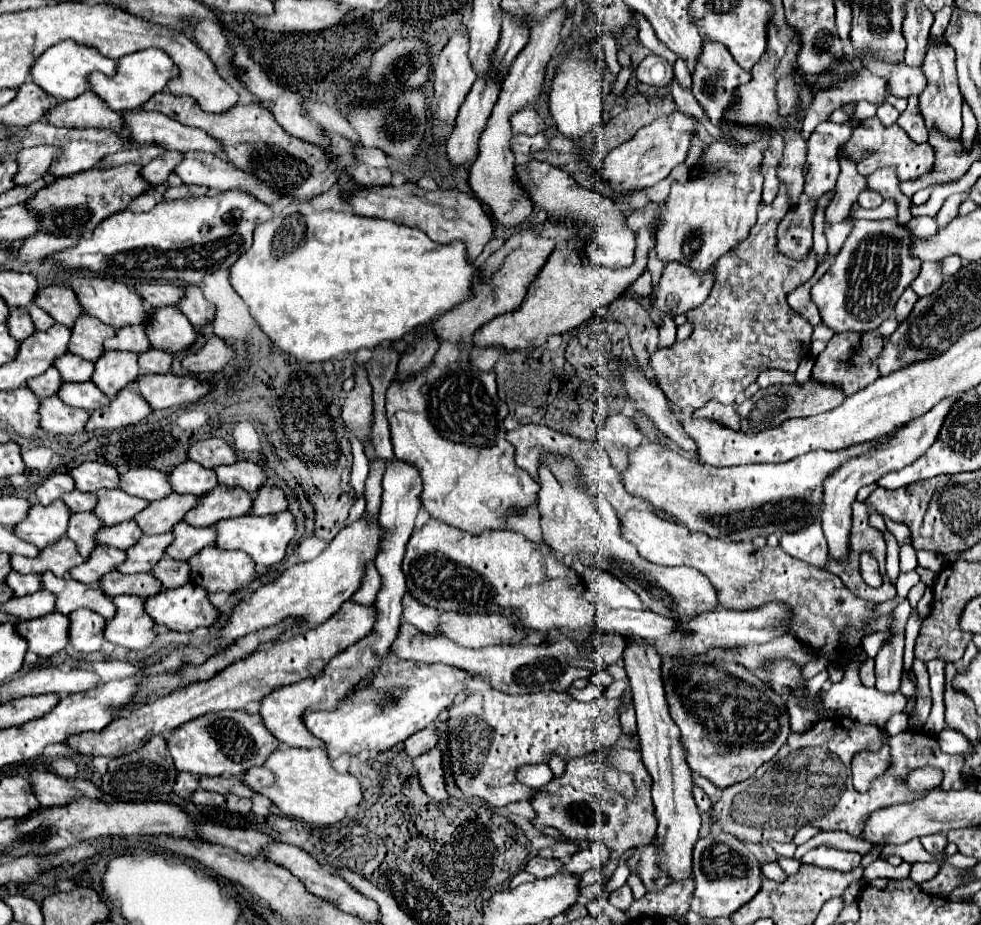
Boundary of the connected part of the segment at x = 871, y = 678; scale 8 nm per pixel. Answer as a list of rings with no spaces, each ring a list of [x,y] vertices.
[[[865,657],[865,661],[859,667],[859,677],[865,687],[873,687],[875,685],[874,667],[874,660],[869,657]]]

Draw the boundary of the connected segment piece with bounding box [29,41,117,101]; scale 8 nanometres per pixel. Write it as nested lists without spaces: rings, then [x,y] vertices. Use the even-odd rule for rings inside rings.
[[[61,41],[57,45],[53,45],[51,49],[47,49],[41,57],[37,57],[37,61],[33,63],[29,73],[31,73],[31,79],[45,93],[67,101],[89,89],[89,83],[87,83],[89,73],[101,71],[105,75],[113,75],[115,67],[117,67],[117,61],[101,57],[101,53],[97,53],[97,49],[89,49],[87,45],[77,45],[77,41]]]

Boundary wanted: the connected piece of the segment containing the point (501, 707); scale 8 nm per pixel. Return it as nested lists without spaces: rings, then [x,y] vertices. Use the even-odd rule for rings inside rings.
[[[495,689],[473,693],[463,703],[457,703],[449,709],[449,751],[451,751],[451,767],[457,787],[473,797],[485,799],[493,807],[503,807],[513,801],[531,801],[539,789],[517,783],[517,769],[531,763],[549,763],[553,755],[563,759],[579,757],[585,753],[593,753],[599,747],[609,747],[619,739],[619,699],[599,697],[591,703],[581,703],[571,697],[571,693],[555,693],[541,691],[531,695],[509,695]]]

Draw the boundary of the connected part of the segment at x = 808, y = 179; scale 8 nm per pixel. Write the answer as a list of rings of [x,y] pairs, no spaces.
[[[825,121],[809,137],[807,151],[807,173],[805,173],[805,195],[809,199],[819,199],[823,193],[831,191],[837,183],[839,163],[837,147],[849,141],[853,127],[849,123],[837,125]]]

